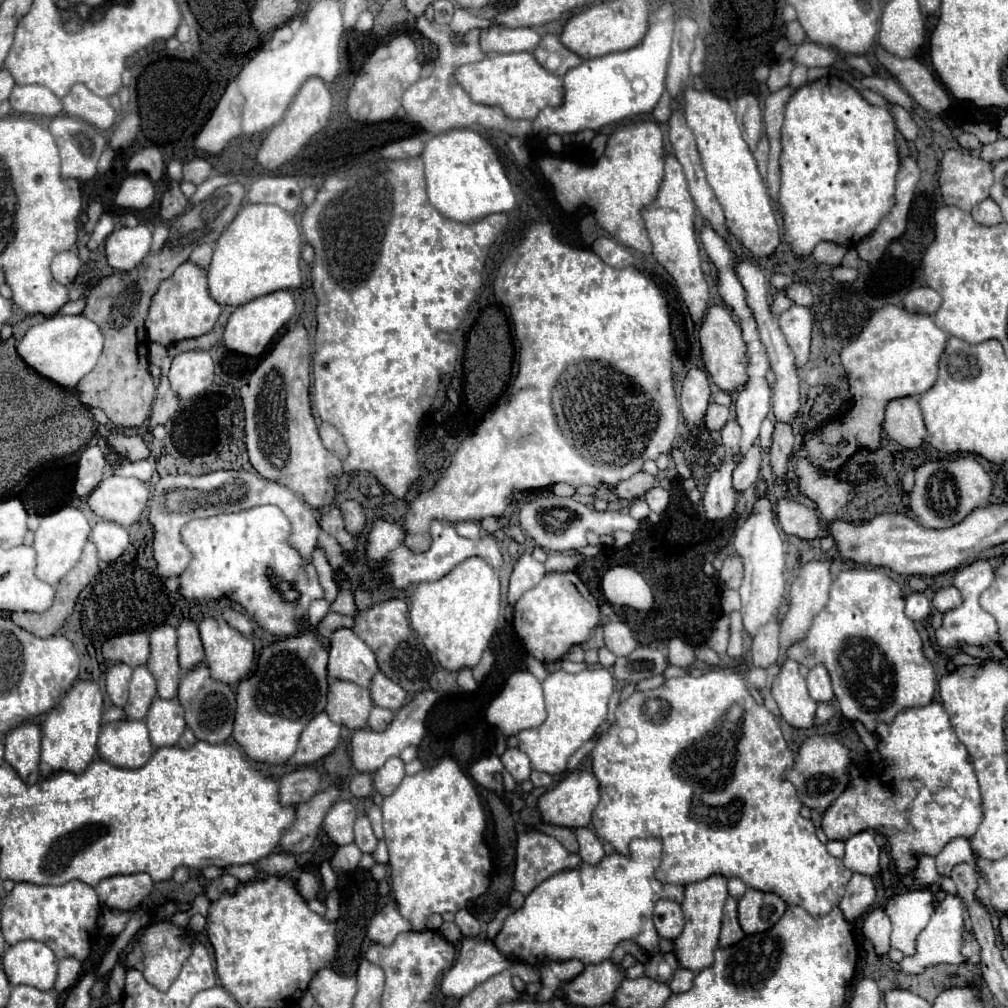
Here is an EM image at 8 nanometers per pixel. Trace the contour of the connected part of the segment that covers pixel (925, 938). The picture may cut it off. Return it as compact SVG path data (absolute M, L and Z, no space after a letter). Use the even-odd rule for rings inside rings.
M946 895L944 901L940 903L940 907L934 911L930 923L926 925L926 929L918 935L918 941L916 941L916 955L914 957L904 957L902 963L900 963L900 969L904 973L922 973L928 965L936 965L936 963L950 963L950 965L964 965L966 959L964 955L960 953L964 941L962 941L962 935L964 935L964 913L966 909L966 903L960 895Z

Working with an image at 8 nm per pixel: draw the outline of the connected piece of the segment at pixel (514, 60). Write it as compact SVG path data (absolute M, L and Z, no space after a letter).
M508 53L488 55L478 63L464 65L456 71L454 81L460 83L476 103L496 105L510 119L532 121L544 107L560 107L564 101L562 77L546 71L532 53Z

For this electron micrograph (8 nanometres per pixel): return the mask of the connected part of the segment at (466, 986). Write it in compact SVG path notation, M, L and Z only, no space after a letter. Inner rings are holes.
M464 939L454 965L446 969L440 979L440 991L444 997L460 999L488 977L508 969L512 963L514 959L498 953L492 941Z

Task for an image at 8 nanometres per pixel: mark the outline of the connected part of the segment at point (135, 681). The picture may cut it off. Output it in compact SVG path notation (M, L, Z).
M146 665L136 667L130 681L130 697L124 707L126 719L144 719L156 697L156 679Z

